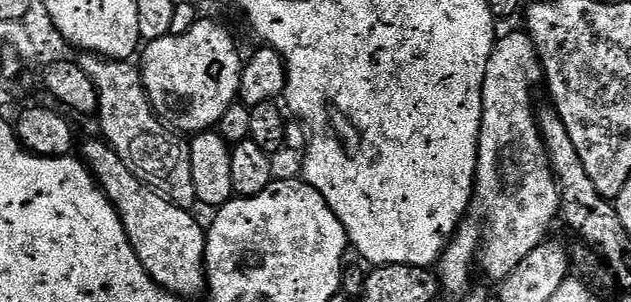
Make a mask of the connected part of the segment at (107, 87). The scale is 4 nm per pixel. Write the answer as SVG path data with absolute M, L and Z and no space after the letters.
M93 54L79 55L76 63L96 86L96 121L102 127L101 139L118 153L119 158L142 179L143 184L161 192L174 204L187 210L193 209L196 199L189 147L184 142L182 145L183 137L167 127L162 117L154 112L139 65L130 60L107 60L105 56Z

